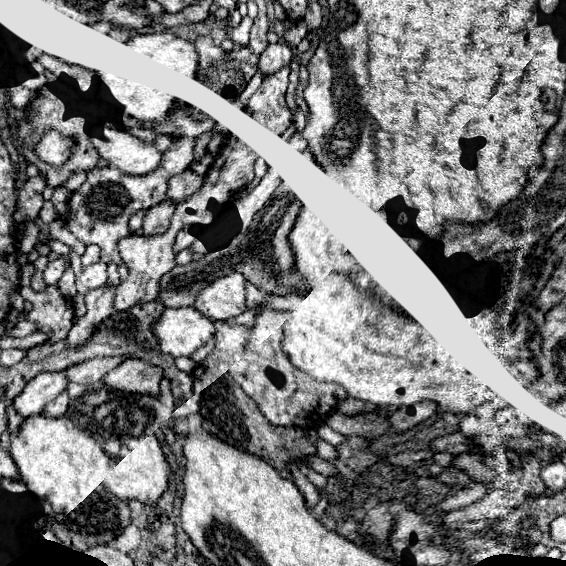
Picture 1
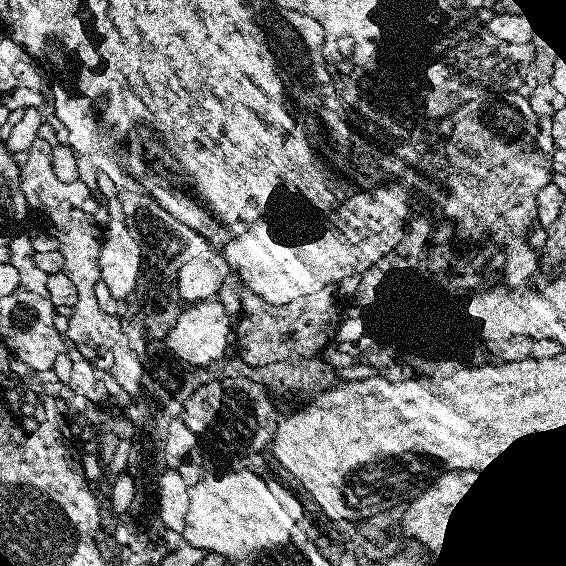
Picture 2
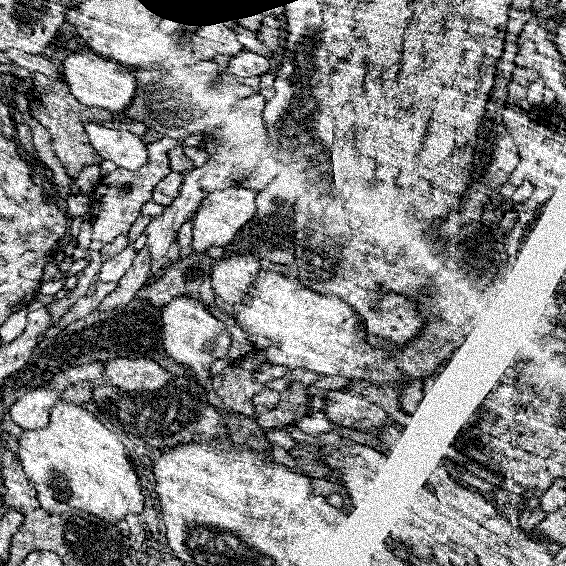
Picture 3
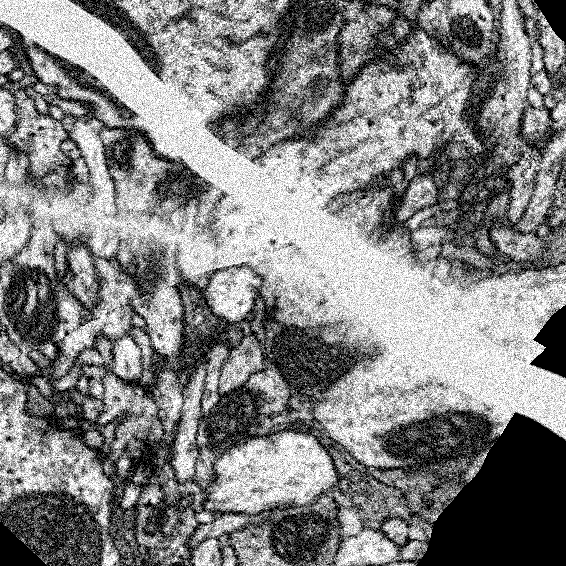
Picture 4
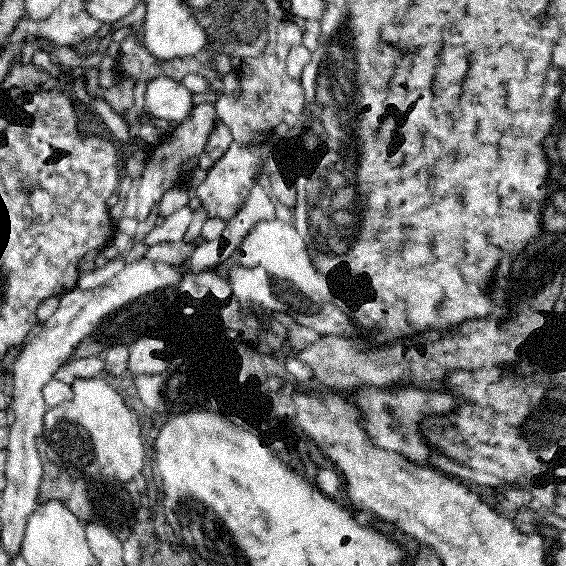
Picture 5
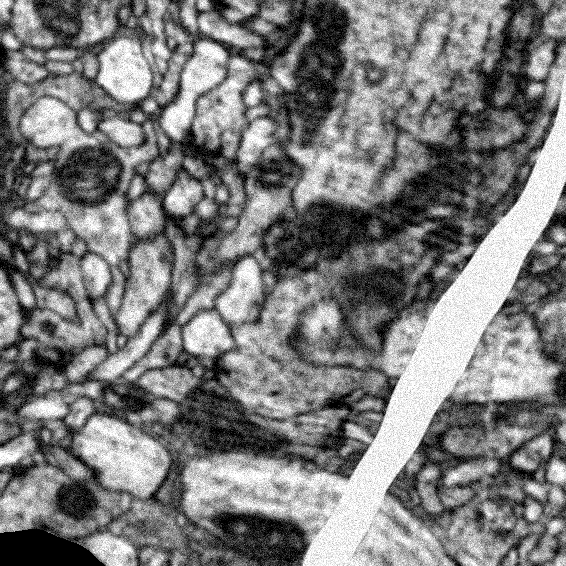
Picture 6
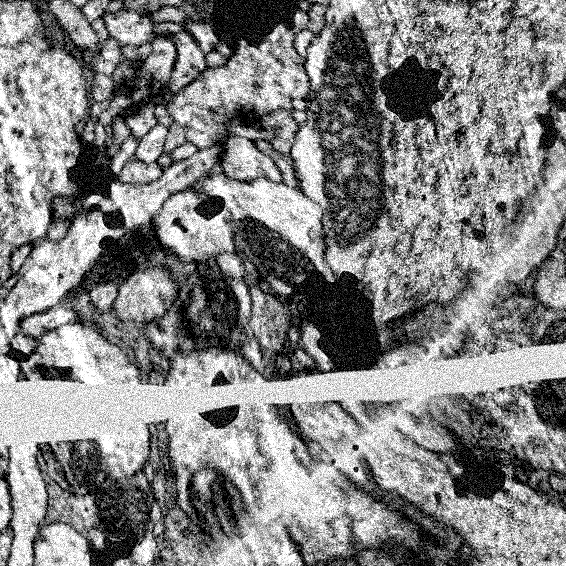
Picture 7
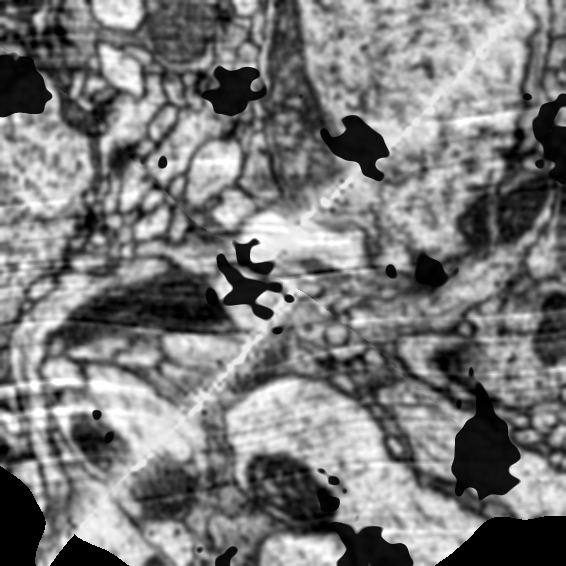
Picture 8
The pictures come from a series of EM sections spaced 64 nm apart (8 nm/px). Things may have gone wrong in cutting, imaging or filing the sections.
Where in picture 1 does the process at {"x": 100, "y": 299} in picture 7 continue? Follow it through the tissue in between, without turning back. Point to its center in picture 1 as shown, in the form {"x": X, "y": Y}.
{"x": 58, "y": 407}

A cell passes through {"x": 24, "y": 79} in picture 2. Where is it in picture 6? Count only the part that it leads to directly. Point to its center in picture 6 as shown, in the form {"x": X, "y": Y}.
{"x": 276, "y": 12}

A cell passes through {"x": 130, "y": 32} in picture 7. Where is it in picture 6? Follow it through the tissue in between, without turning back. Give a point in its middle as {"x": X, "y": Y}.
{"x": 125, "y": 133}

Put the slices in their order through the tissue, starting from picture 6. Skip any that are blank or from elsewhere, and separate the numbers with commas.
6, 4, 1, 2, 3, 8, 5, 7

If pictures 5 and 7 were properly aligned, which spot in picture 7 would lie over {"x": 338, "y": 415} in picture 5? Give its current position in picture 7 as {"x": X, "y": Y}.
{"x": 340, "y": 421}

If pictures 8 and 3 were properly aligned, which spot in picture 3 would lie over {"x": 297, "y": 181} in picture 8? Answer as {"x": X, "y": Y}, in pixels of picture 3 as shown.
{"x": 309, "y": 238}

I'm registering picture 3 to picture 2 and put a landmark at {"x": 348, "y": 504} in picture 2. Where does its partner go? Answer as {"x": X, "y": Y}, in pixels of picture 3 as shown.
{"x": 190, "y": 549}

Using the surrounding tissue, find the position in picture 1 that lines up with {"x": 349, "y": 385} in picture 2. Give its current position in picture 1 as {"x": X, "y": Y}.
{"x": 276, "y": 469}

